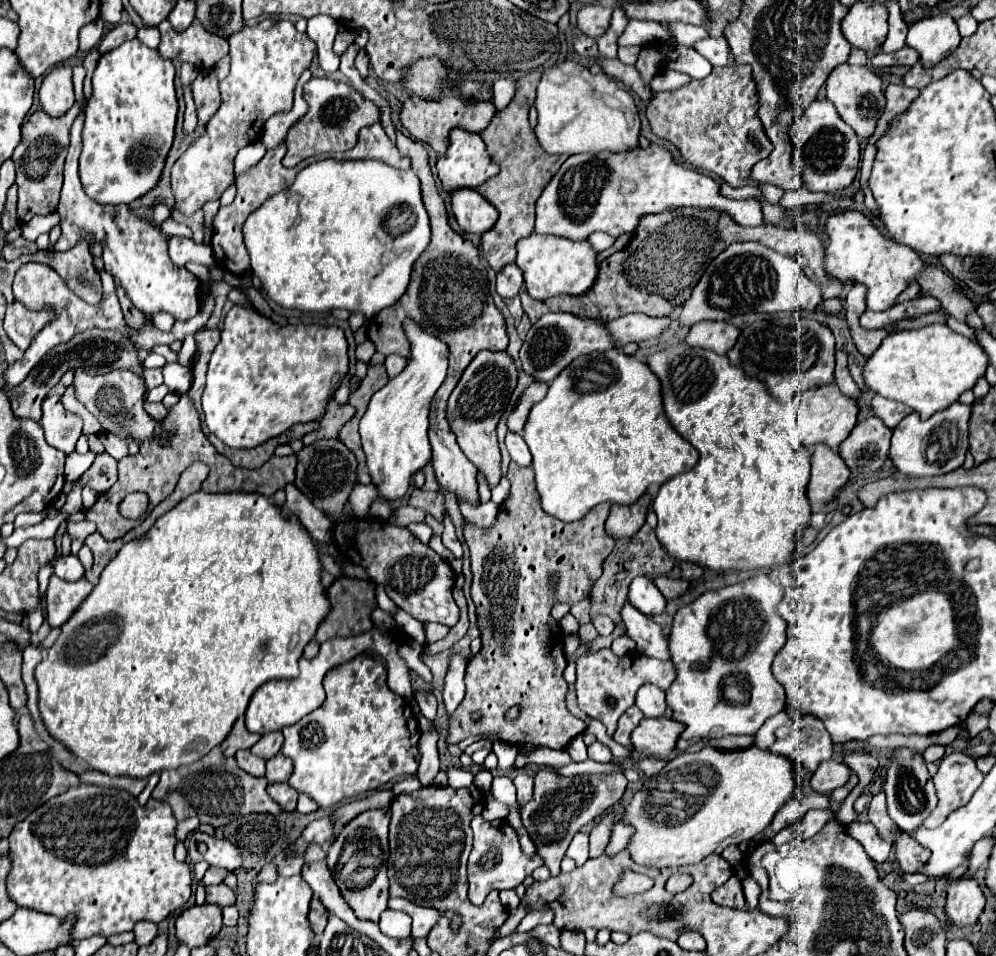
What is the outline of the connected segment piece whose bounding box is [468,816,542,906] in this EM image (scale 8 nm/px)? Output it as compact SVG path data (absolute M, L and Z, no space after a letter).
M476 816L472 820L472 830L474 830L474 846L468 860L468 882L470 882L468 898L476 906L480 906L488 896L488 892L494 888L496 890L516 888L526 876L534 872L534 868L542 864L540 856L534 856L532 860L524 856L524 852L520 850L518 834L506 820L488 822L482 816Z

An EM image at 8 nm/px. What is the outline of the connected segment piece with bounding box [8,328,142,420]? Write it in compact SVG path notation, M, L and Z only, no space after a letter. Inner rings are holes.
M86 330L82 334L76 334L70 342L60 344L56 348L52 348L38 364L36 370L32 370L32 374L28 374L28 378L18 384L16 388L12 388L10 394L10 402L12 402L12 410L16 416L20 418L32 418L32 420L40 420L42 410L40 404L34 404L44 400L48 390L52 386L56 386L60 382L60 376L68 370L86 370L88 374L108 374L112 370L132 370L136 374L142 372L142 364L136 358L136 348L130 344L130 340L126 336L122 336L120 332L114 330ZM96 338L106 338L104 344L96 344Z

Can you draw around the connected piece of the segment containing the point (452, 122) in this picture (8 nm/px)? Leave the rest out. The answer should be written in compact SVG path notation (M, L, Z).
M410 96L406 102L404 102L404 108L400 112L400 120L402 120L402 126L420 142L426 142L430 144L440 156L446 152L448 148L448 132L452 128L464 128L464 130L472 130L472 132L480 132L488 126L488 122L492 120L494 116L494 104L492 102L484 102L484 104L464 104L460 98L454 98L454 96L448 96L448 98L442 98L442 100L436 100L436 102L426 102L422 98L416 98L416 96Z

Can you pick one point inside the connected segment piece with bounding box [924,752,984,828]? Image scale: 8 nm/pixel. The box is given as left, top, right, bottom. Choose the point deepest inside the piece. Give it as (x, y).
(958, 777)

